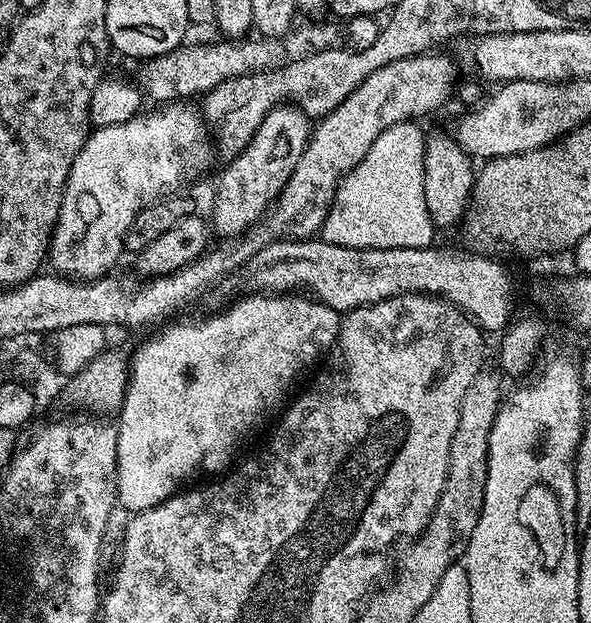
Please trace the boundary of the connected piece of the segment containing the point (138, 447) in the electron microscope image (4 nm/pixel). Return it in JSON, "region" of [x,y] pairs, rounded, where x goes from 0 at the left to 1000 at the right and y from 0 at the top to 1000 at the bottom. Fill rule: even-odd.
{"region":[[[411,474],[406,483],[394,485],[379,502],[364,502],[359,509],[347,510],[345,515],[303,515],[298,522],[286,523],[277,535],[266,536],[257,547],[245,549],[230,563],[228,575],[225,571],[220,575],[215,626],[208,636],[208,650],[201,655],[198,665],[201,692],[198,698],[200,809],[206,815],[210,811],[212,815],[222,817],[215,820],[223,825],[232,825],[242,817],[272,809],[274,804],[291,798],[294,791],[305,790],[321,774],[316,770],[328,759],[376,761],[399,738],[398,726],[403,724],[404,713],[416,705],[418,693],[457,657],[469,655],[467,658],[470,658],[481,648],[479,636],[484,634],[486,623],[497,615],[499,604],[511,592],[523,591],[533,578],[538,581],[558,562],[562,551],[567,547],[567,539],[574,536],[575,514],[577,504],[569,496],[545,490],[541,483],[535,483],[519,474]]]}

